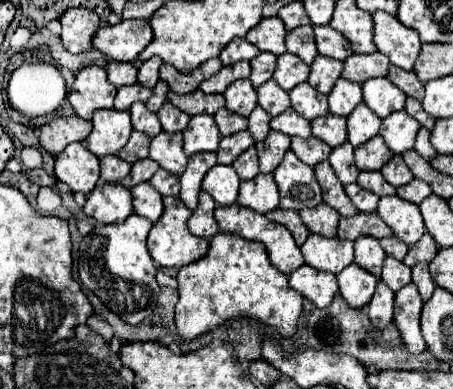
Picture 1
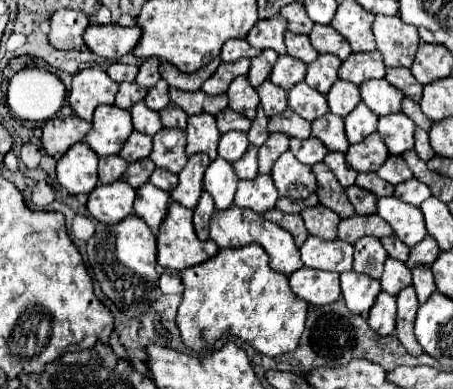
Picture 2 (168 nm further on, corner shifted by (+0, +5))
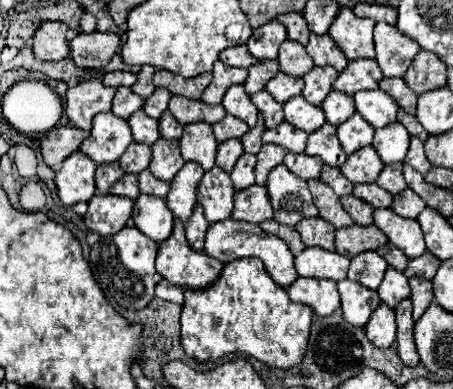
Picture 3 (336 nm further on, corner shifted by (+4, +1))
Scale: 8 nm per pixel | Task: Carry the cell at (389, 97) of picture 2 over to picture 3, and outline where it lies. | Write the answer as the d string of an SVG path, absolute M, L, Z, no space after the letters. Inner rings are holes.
M372 89L372 91L358 91L354 95L354 103L356 103L356 111L374 127L386 127L390 123L396 121L396 113L398 113L398 103L390 99L388 93L380 91L380 89Z

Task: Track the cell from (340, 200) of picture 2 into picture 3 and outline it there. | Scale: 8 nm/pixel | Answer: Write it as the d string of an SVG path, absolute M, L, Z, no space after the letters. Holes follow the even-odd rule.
M316 179L316 181L308 181L308 187L310 187L310 193L312 193L314 205L318 207L318 213L320 213L320 217L324 221L332 223L336 229L348 227L348 225L354 223L350 219L350 215L344 211L344 207L340 205L338 195L332 193L326 183L322 183L320 179Z

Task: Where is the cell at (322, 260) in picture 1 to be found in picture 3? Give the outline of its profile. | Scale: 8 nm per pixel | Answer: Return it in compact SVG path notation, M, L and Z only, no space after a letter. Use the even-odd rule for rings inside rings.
M306 247L296 257L296 271L300 277L314 277L314 279L332 279L340 281L346 279L350 259L336 253L324 251L320 247Z

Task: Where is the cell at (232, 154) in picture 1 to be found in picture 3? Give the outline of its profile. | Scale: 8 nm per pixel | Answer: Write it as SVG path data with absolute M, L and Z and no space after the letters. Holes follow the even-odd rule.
M228 139L218 145L218 155L216 155L216 165L222 167L226 173L230 173L238 161L238 157L244 153L240 139Z

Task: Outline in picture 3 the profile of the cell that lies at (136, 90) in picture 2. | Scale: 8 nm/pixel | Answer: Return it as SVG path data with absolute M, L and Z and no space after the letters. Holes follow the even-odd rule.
M118 87L116 95L114 95L114 105L112 105L112 113L122 117L122 119L128 119L132 113L136 113L138 109L142 109L144 105L144 99L136 93L130 91L130 87Z

